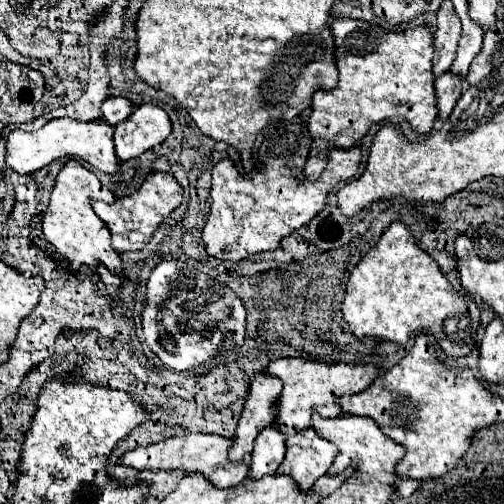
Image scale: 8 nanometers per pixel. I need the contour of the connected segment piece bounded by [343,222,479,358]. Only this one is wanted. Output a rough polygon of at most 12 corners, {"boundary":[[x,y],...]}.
{"boundary":[[403,222],[353,268],[351,332],[447,358],[475,348],[479,308]]}

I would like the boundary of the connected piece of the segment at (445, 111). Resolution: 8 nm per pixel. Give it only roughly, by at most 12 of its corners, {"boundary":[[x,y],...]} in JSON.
{"boundary":[[445,72],[435,80],[437,120],[451,114],[463,80]]}

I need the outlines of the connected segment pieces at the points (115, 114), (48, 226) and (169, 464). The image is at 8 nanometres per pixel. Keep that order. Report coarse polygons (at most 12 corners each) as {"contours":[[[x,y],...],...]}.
{"contours":[[[107,98],[101,122],[117,126],[133,112],[127,98]],[[77,160],[55,178],[43,236],[77,270],[121,274],[89,198],[113,192]],[[185,434],[135,448],[119,464],[135,470],[199,472],[215,488],[247,478],[227,460],[233,440]]]}

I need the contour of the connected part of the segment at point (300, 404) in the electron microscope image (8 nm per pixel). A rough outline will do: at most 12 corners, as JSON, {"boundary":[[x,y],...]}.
{"boundary":[[275,360],[283,382],[275,426],[283,436],[311,416],[341,416],[339,398],[365,390],[371,364]]}

